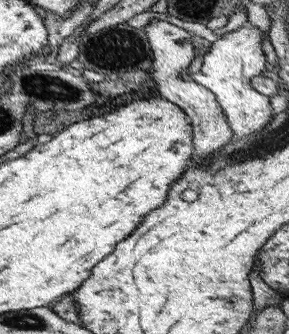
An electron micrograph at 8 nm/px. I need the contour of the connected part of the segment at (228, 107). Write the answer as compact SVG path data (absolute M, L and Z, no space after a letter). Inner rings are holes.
M249 22L232 32L222 34L220 39L211 42L199 71L190 75L192 82L197 82L213 93L231 129L232 137L245 137L263 129L273 116L269 108L269 98L255 92L250 84L251 77L259 75L266 64L261 48L261 34Z

